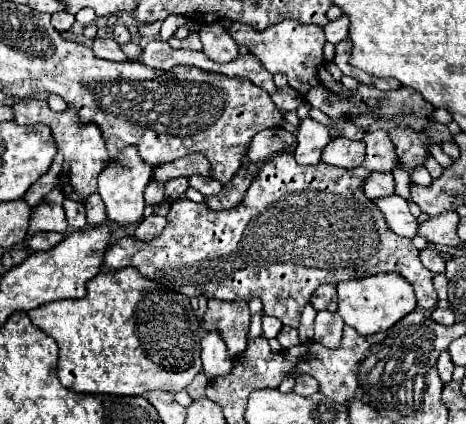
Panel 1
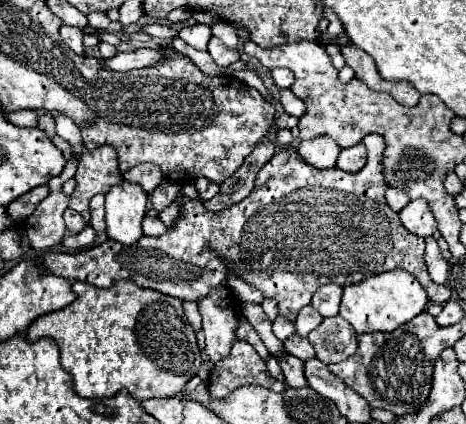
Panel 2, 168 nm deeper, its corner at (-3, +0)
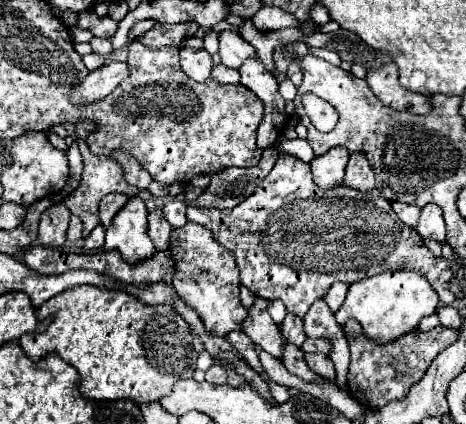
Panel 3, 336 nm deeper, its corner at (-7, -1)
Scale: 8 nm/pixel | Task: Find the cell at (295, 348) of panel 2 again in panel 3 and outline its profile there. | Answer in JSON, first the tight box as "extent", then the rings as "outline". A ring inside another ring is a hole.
{"extent":[304,354,336,380],"outline":[[[304,354],[304,358],[306,358],[308,366],[310,366],[316,374],[324,376],[324,380],[334,380],[334,378],[336,378],[334,364],[332,364],[332,360],[330,360],[328,356],[324,356],[324,354]]]}

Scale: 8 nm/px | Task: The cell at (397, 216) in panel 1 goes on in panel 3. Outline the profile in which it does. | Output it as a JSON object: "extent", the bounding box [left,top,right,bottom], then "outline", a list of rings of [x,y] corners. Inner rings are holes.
{"extent":[416,204,446,244],"outline":[[[426,204],[422,208],[422,214],[420,214],[420,220],[418,220],[416,232],[422,238],[430,238],[430,240],[436,240],[440,244],[446,242],[444,218],[442,218],[442,212],[440,212],[440,208],[436,204]]]}

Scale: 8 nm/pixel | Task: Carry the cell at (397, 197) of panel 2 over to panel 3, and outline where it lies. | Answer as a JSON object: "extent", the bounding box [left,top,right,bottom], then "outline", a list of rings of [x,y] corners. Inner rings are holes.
{"extent":[392,202,420,228],"outline":[[[394,202],[394,204],[392,204],[392,208],[394,208],[394,212],[398,214],[398,218],[400,218],[404,224],[408,224],[410,228],[416,228],[418,218],[420,218],[420,208],[418,208],[418,206]]]}

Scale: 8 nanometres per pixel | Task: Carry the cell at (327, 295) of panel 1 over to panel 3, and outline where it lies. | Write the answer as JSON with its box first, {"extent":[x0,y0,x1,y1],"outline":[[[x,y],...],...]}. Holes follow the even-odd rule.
{"extent":[324,282,348,312],"outline":[[[336,282],[336,284],[330,286],[324,300],[326,300],[326,304],[330,306],[332,312],[338,312],[338,308],[342,306],[342,302],[346,298],[346,290],[348,290],[348,284],[344,284],[344,282]]]}

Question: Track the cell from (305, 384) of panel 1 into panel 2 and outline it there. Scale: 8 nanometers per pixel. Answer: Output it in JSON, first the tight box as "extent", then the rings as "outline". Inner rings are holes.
{"extent":[280,355,308,389],"outline":[[[288,355],[288,359],[280,359],[280,367],[282,367],[288,387],[294,387],[294,389],[308,387],[306,379],[304,379],[304,361]]]}

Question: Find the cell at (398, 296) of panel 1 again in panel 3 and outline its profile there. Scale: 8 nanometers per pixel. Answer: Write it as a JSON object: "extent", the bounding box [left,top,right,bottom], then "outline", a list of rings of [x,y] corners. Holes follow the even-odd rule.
{"extent":[336,270,440,344],"outline":[[[390,270],[368,280],[354,282],[348,288],[346,300],[336,312],[336,322],[344,326],[348,318],[354,318],[362,324],[364,336],[376,344],[386,344],[398,340],[400,336],[416,330],[418,322],[424,316],[430,316],[440,306],[440,298],[434,288],[426,282],[424,276],[412,270]]]}

